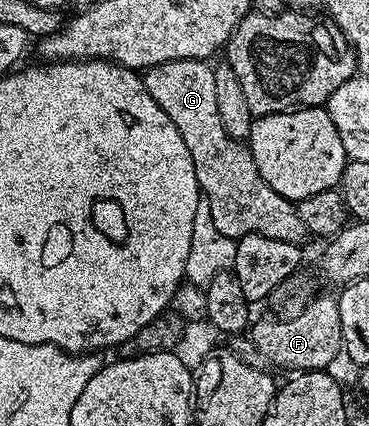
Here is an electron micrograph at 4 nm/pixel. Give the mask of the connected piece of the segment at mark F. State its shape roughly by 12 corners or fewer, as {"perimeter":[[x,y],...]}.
{"perimeter":[[337,296],[257,318],[256,351],[289,371],[329,370],[344,349]]}

